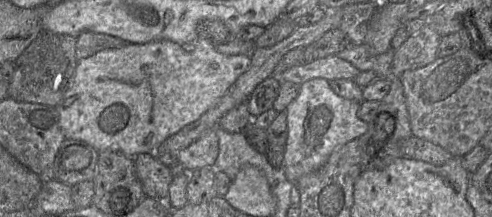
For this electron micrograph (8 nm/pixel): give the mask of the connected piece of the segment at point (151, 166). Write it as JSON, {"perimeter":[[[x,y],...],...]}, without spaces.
{"perimeter":[[[149,153],[137,155],[134,161],[146,196],[166,201],[173,180],[170,167],[164,165],[158,156]]]}

